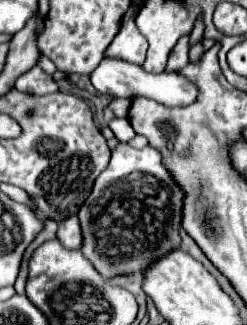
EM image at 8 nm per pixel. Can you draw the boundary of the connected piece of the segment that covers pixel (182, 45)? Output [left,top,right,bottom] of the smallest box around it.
[166,36,190,72]

